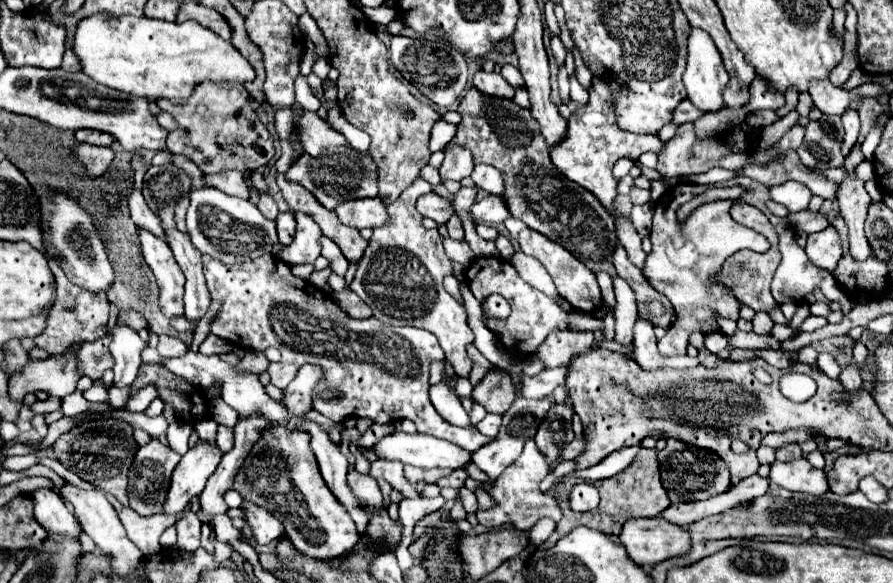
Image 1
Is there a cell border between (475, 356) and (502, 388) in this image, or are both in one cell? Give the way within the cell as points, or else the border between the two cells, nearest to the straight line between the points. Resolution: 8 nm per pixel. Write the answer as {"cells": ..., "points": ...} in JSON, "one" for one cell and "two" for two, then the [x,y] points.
{"cells":"two","points":[[473,387],[476,387],[485,378],[485,375],[488,375],[491,371],[495,370]]}

